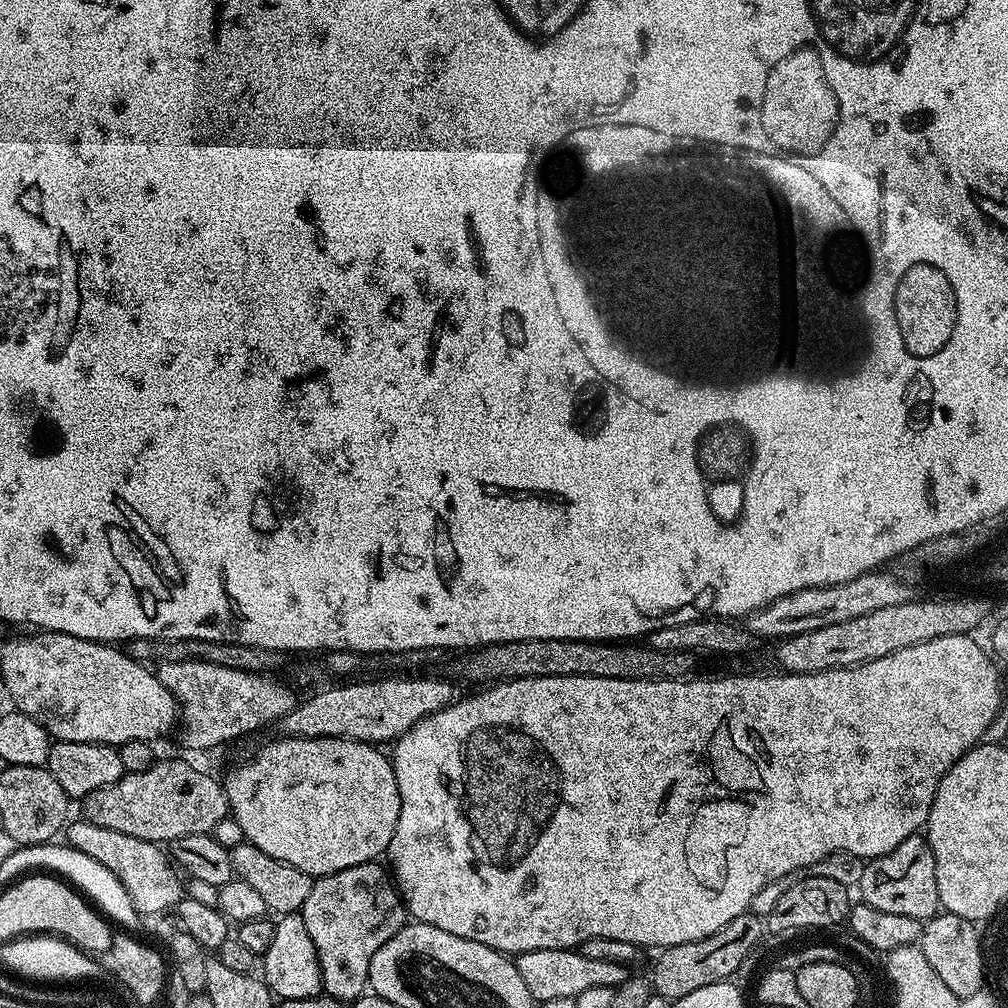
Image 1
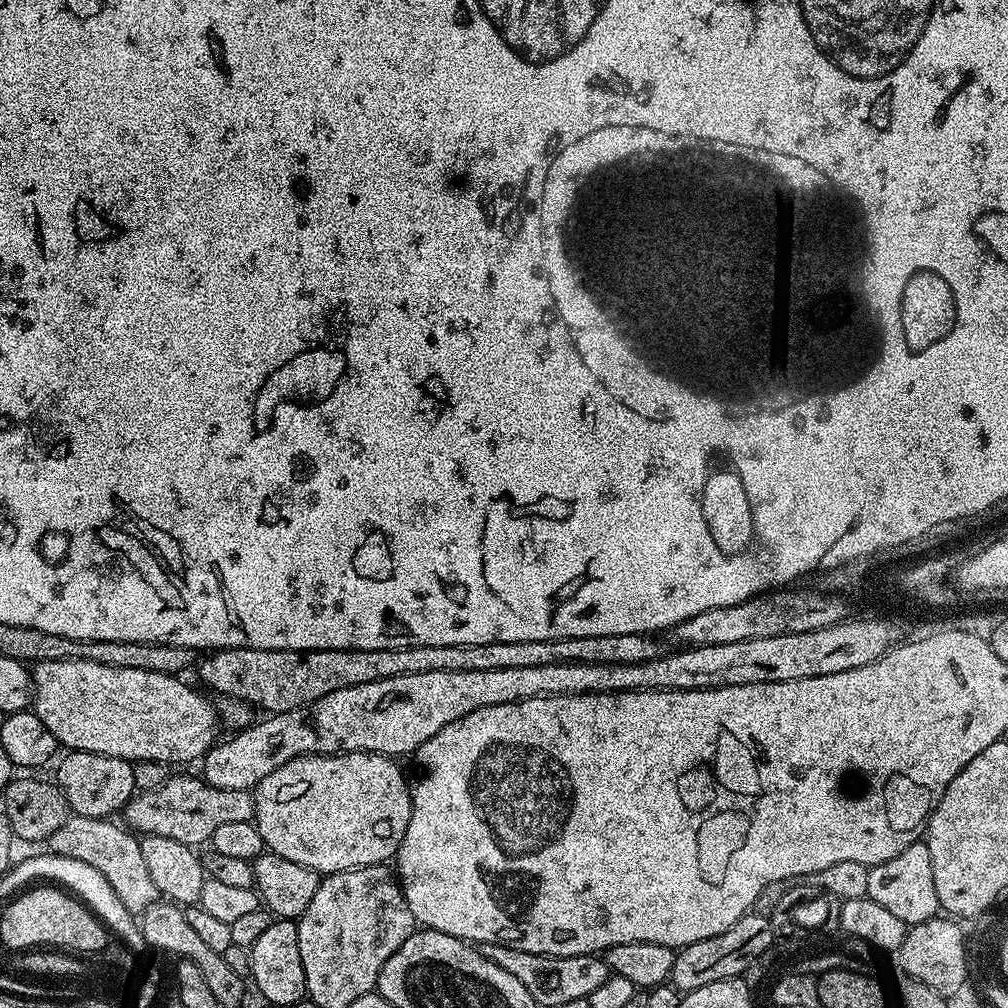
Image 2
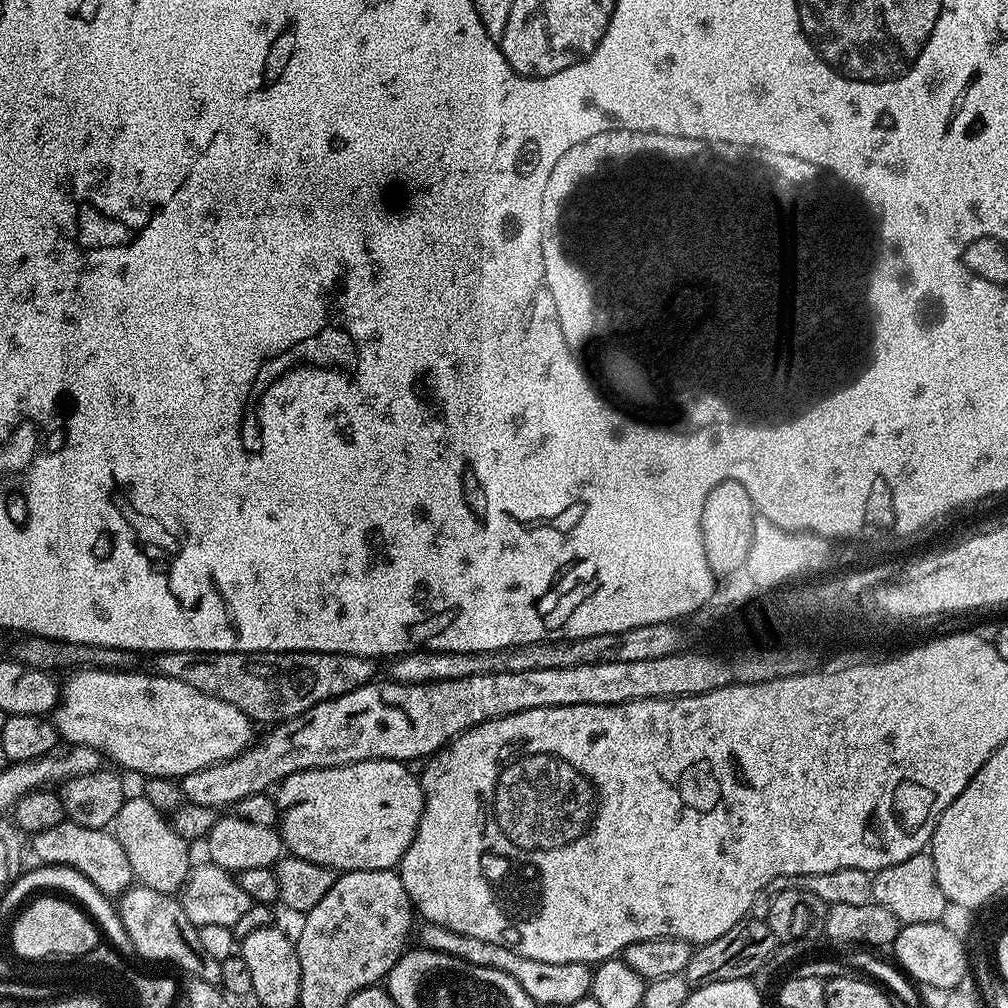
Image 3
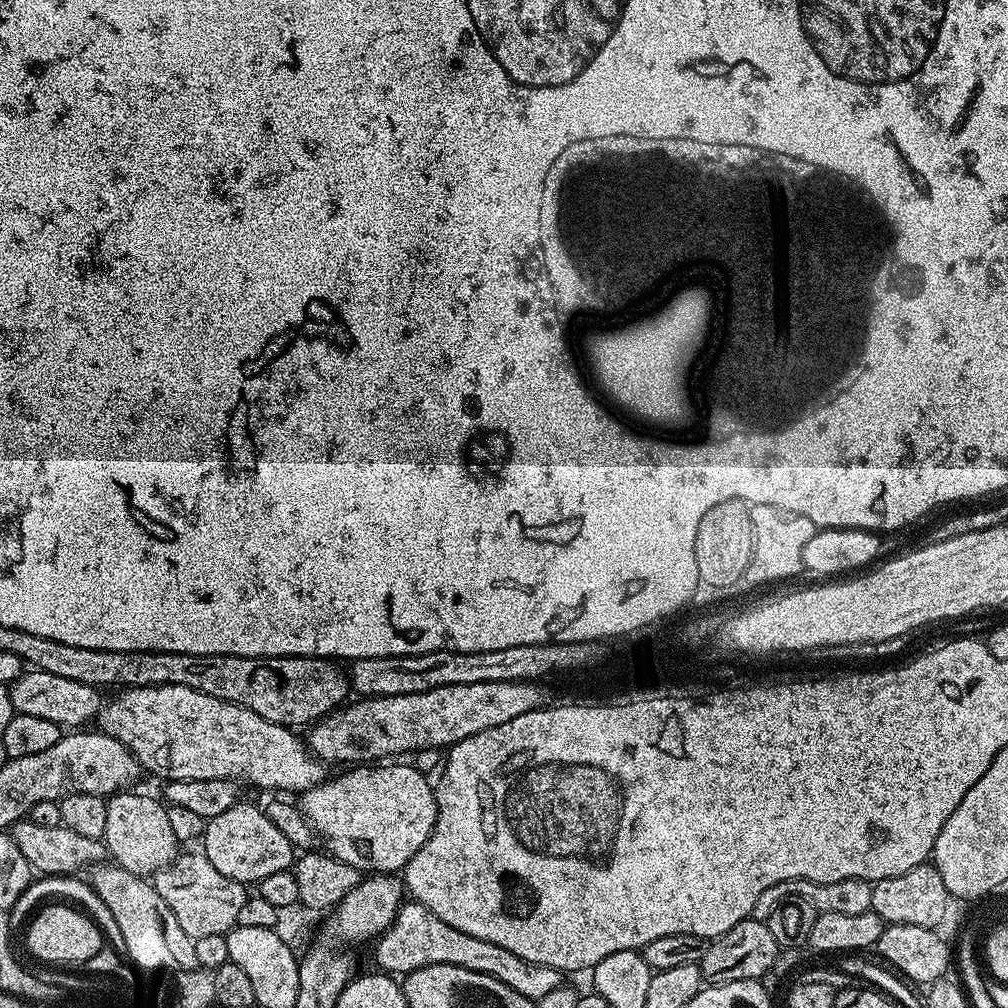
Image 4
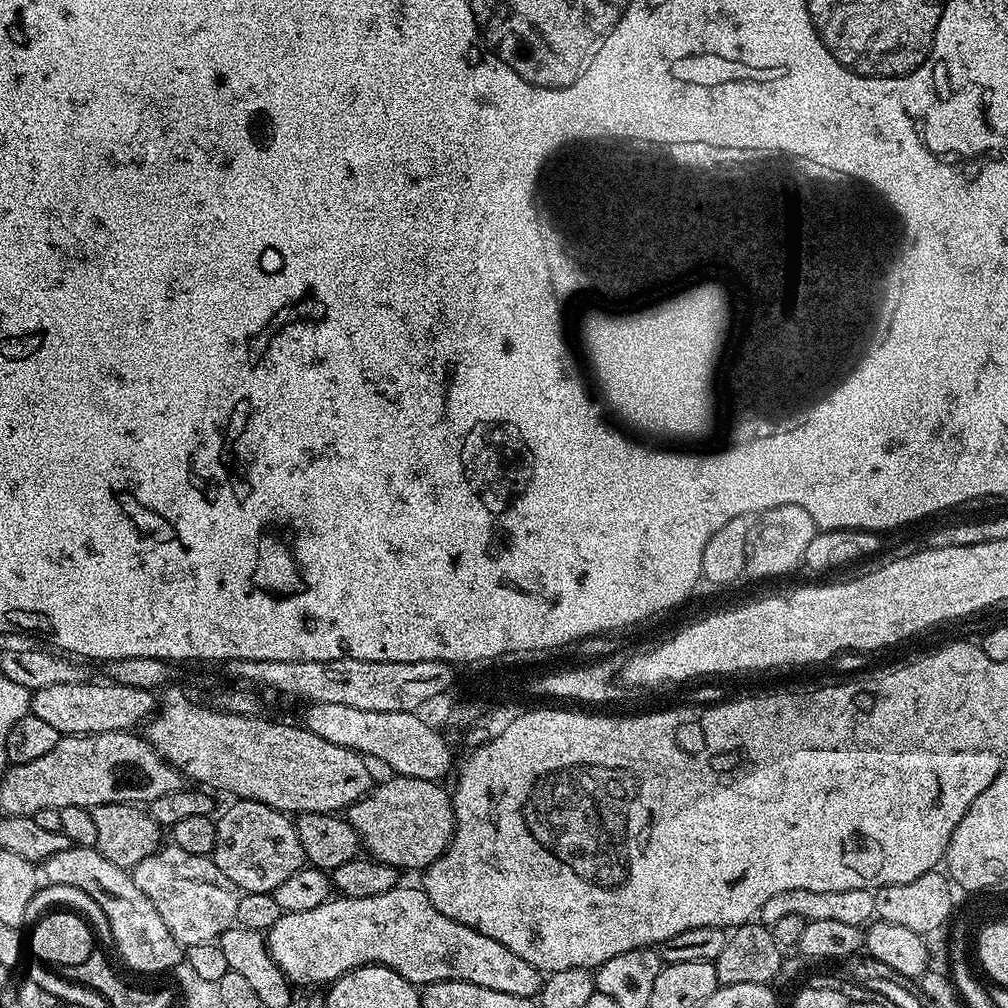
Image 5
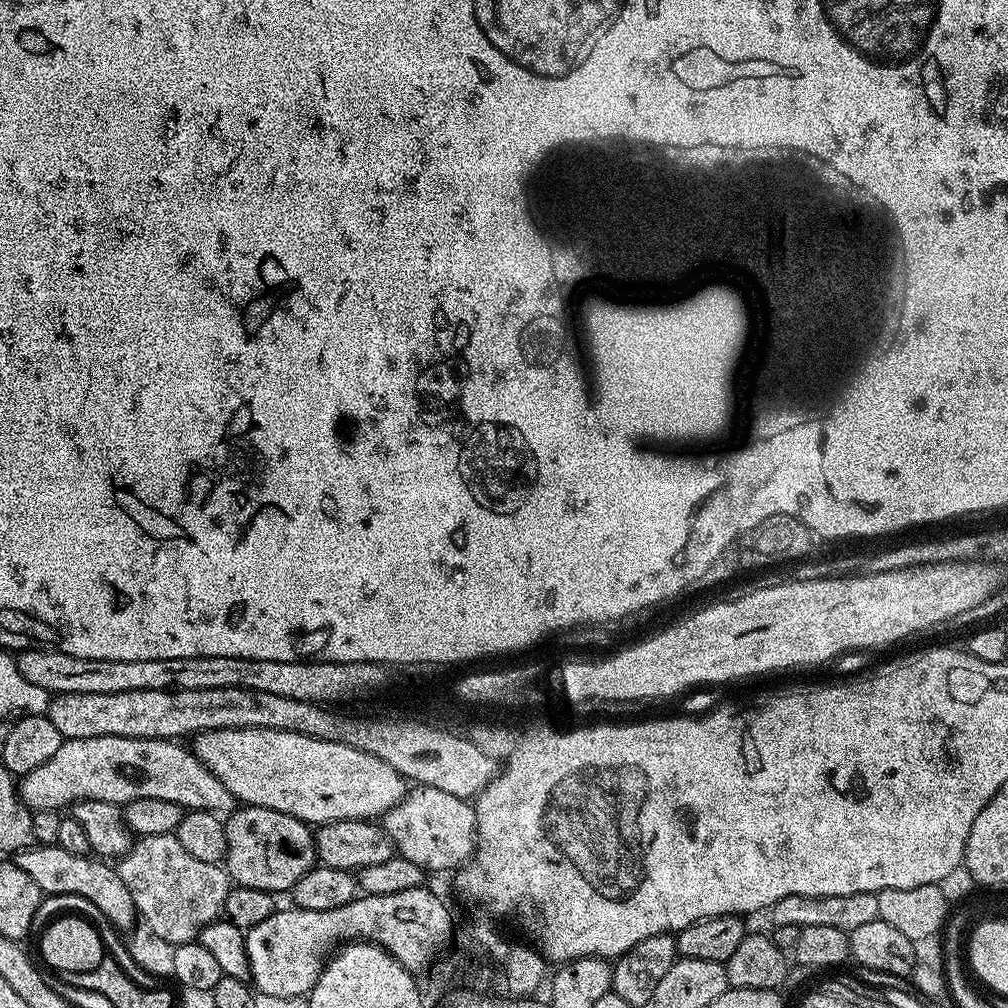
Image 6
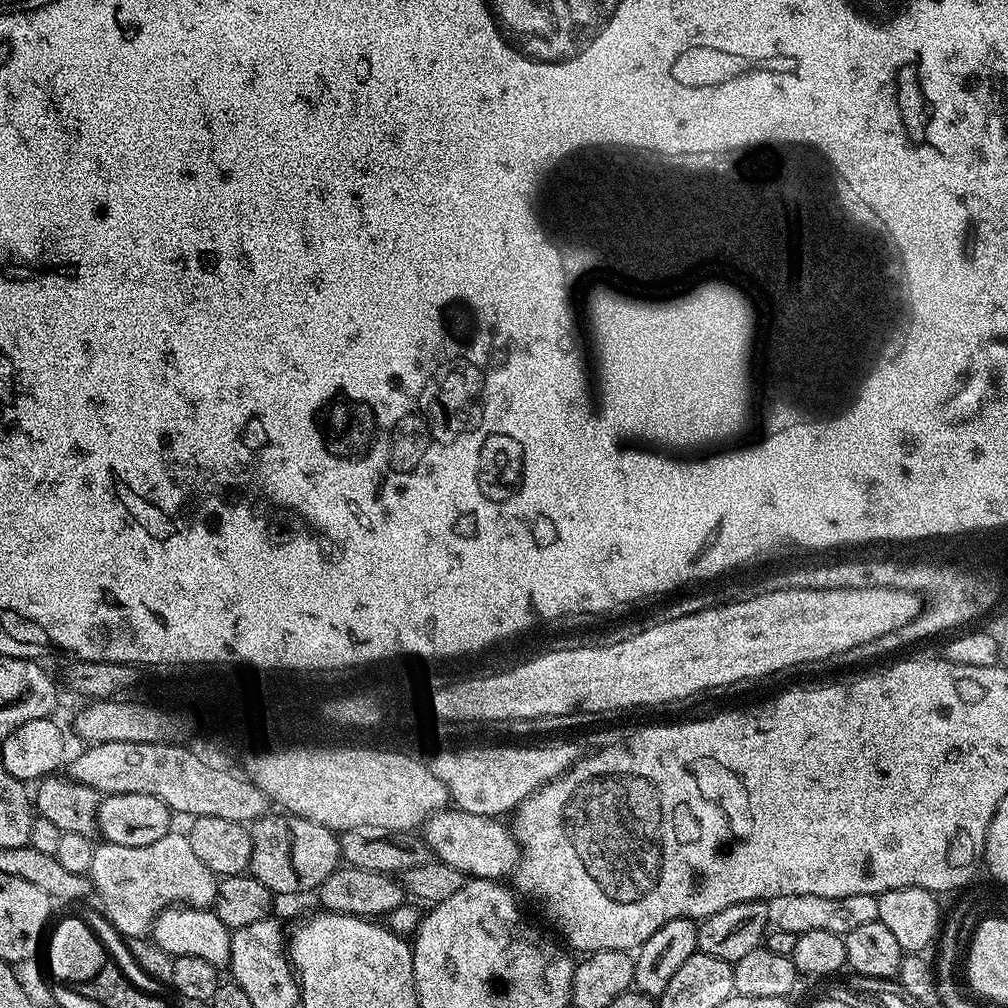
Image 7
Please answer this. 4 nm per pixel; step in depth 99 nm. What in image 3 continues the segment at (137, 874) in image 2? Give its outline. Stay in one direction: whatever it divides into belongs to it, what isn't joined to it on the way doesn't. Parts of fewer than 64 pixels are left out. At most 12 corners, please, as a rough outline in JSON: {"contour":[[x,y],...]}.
{"contour":[[63,819],[31,833],[39,863],[73,868],[103,896],[133,887],[108,828]]}

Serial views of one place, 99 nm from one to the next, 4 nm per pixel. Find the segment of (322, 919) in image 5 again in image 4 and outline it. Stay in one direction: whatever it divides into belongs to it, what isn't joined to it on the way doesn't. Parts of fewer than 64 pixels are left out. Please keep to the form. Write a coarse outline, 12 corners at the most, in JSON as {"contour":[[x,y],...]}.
{"contour":[[405,902],[375,941],[377,969],[462,966],[533,1002],[565,983]]}

